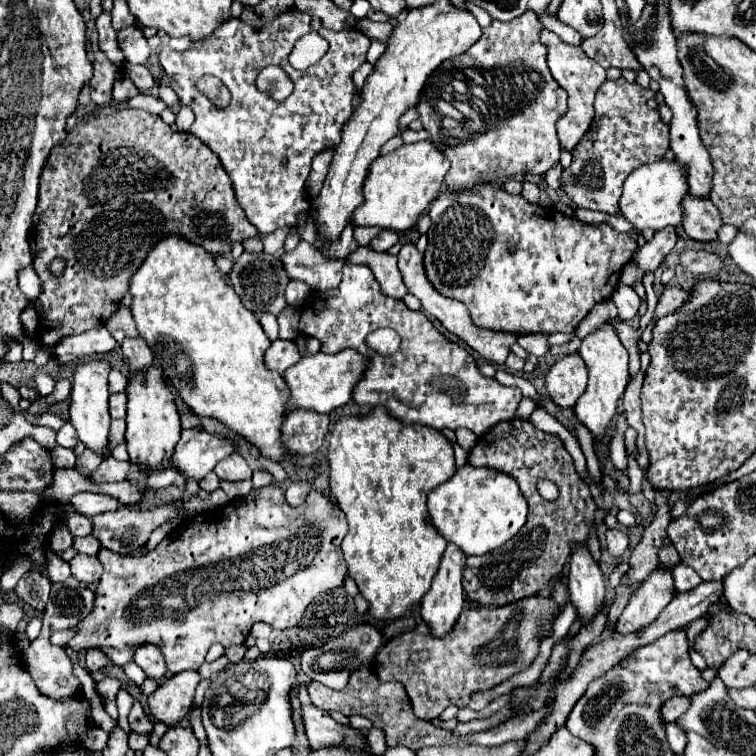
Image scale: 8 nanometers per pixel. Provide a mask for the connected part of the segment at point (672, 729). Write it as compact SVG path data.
M672 721L672 723L666 725L666 735L668 735L668 741L670 741L672 751L676 755L682 755L684 753L684 747L686 747L686 741L688 741L686 739L686 731L676 721Z

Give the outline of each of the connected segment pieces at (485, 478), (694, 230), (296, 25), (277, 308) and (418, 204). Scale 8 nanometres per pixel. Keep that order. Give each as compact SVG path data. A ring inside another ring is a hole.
M466 463L464 467L456 469L452 479L442 483L440 487L434 487L428 493L428 513L430 513L434 527L438 527L442 537L446 537L448 541L462 547L462 551L466 555L484 555L484 553L494 551L496 547L504 545L506 541L510 541L522 529L522 525L526 523L528 507L526 507L526 499L520 491L518 483L510 475L500 473L496 469L480 469L480 467Z
M688 193L682 199L682 209L684 209L682 227L688 233L688 237L696 241L716 241L716 231L718 225L722 225L722 221L718 209L710 199Z
M286 9L272 19L262 15L258 15L258 19L262 23L260 29L256 29L248 21L232 17L224 21L210 37L198 43L192 43L192 47L186 51L174 51L170 47L162 49L160 63L164 73L170 79L170 87L176 91L180 101L188 105L196 115L196 121L192 125L192 135L196 135L204 145L208 145L222 161L226 173L232 179L236 199L242 205L248 221L262 235L270 235L284 227L298 227L298 215L310 211L310 197L306 193L306 177L310 173L310 163L320 151L338 147L342 139L342 129L350 121L350 117L354 115L354 109L360 103L360 91L352 81L352 73L366 61L370 39L356 27L342 29L342 31L320 27L318 33L330 43L330 49L318 63L310 65L304 71L298 71L288 63L288 55L294 47L294 41L298 41L302 35L312 31L312 25L310 25L312 17L306 13L300 13L298 9ZM266 65L282 67L294 83L294 93L282 103L272 101L268 95L260 93L254 85L256 73ZM206 73L218 77L230 89L232 101L226 109L214 107L210 99L196 89L196 81Z
M242 253L242 257L234 263L232 273L230 273L232 285L236 289L236 293L242 299L242 305L250 311L268 311L278 315L284 307L284 289L288 285L288 275L282 271L282 263L278 263L278 255L266 255L266 253L258 253L258 255L250 255L250 253Z
M430 141L402 145L388 155L380 155L366 175L362 185L364 203L354 211L352 223L356 227L378 225L384 229L408 231L438 197L448 167L450 161Z

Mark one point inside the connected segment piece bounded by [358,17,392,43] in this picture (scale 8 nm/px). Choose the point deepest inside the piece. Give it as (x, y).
(381, 31)

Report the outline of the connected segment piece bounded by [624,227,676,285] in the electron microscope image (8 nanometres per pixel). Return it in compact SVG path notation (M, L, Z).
M666 227L662 231L656 231L654 239L638 251L634 263L626 265L626 275L624 275L626 285L640 281L644 271L656 271L662 259L674 249L674 245L676 245L676 227Z

